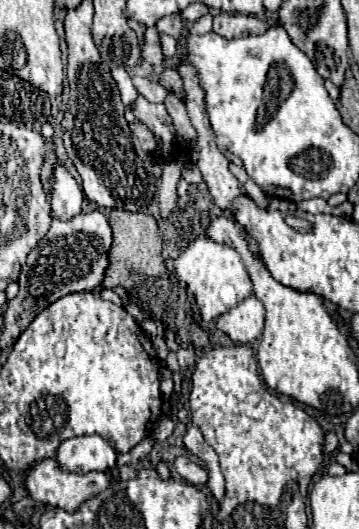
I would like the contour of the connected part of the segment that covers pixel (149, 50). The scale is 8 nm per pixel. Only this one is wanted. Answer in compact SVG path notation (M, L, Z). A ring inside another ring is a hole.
M146 28L146 34L144 34L144 40L140 42L140 48L142 48L142 58L146 62L150 62L152 66L164 64L166 56L162 54L162 48L158 46L158 30L156 28Z

